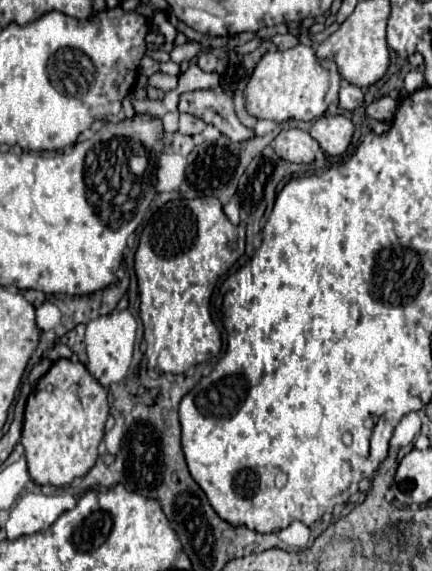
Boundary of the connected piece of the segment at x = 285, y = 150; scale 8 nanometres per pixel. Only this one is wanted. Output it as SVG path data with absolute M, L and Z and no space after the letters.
M285 129L273 141L275 153L289 163L313 163L319 143L301 129Z

